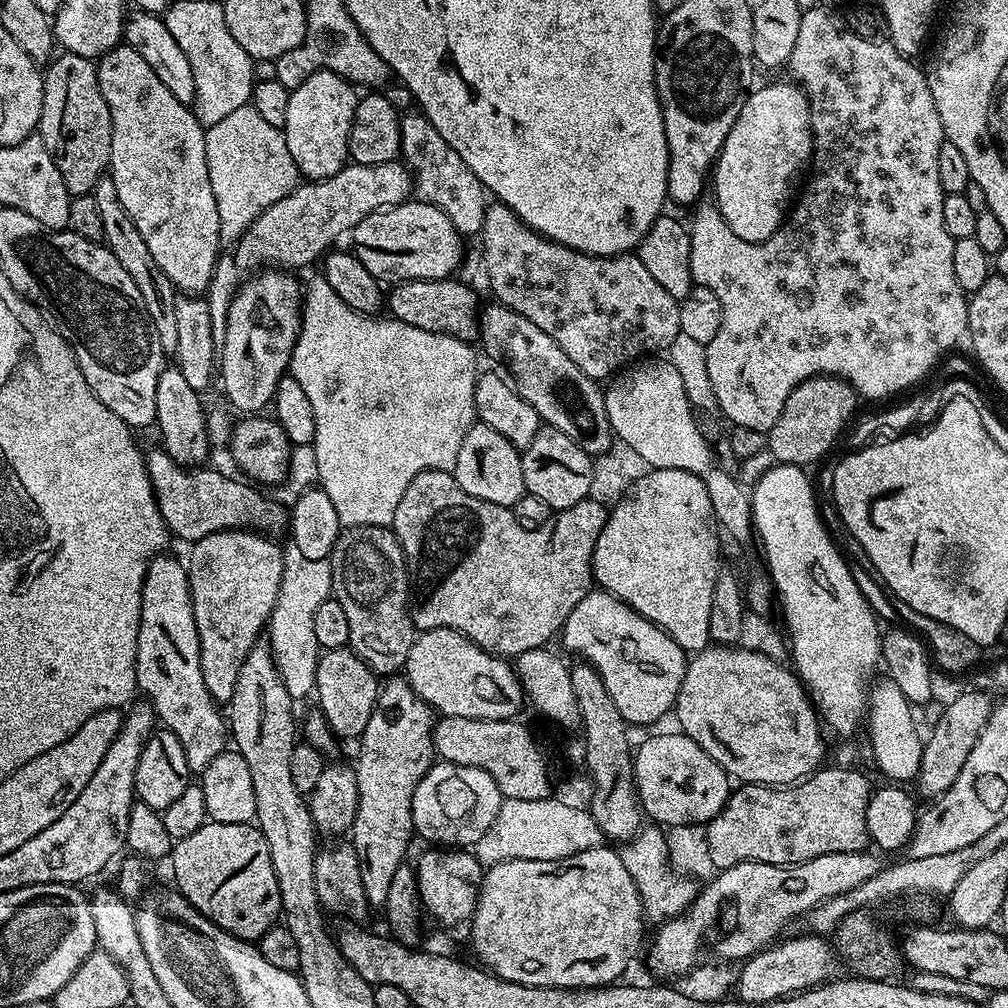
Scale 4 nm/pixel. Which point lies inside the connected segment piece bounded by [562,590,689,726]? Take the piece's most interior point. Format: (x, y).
(639, 663)

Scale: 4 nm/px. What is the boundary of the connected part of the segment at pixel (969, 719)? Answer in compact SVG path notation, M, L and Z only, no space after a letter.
M967 690L940 717L936 720L936 725L932 728L932 733L927 733L924 740L924 749L922 750L922 762L920 763L920 773L916 776L915 787L920 787L920 792L927 798L935 798L942 795L946 790L950 790L950 786L954 786L954 778L958 778L958 773L962 771L962 765L966 763L966 754L970 754L970 750L974 746L974 742L978 738L978 734L986 726L988 715L991 714L994 707L993 701L988 701L989 697L983 691Z

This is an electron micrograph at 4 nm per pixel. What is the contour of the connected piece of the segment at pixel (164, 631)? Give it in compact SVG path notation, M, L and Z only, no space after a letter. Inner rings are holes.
M169 554L156 556L146 570L142 586L142 606L140 607L140 625L136 641L136 686L141 693L145 692L147 703L156 712L157 721L169 728L182 742L182 751L186 754L189 773L196 774L211 769L214 758L222 754L230 744L230 724L220 713L221 705L213 700L210 690L206 690L206 681L202 678L200 661L200 643L198 626L194 622L194 606L190 594L188 569Z

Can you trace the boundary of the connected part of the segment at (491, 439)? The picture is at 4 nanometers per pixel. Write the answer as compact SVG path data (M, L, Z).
M477 422L472 425L466 438L462 438L462 450L458 450L454 469L458 486L462 486L466 494L482 498L482 502L494 502L503 508L511 508L518 502L518 498L526 495L521 455L521 449L506 442L506 438L498 434L498 430L490 430L490 426Z

